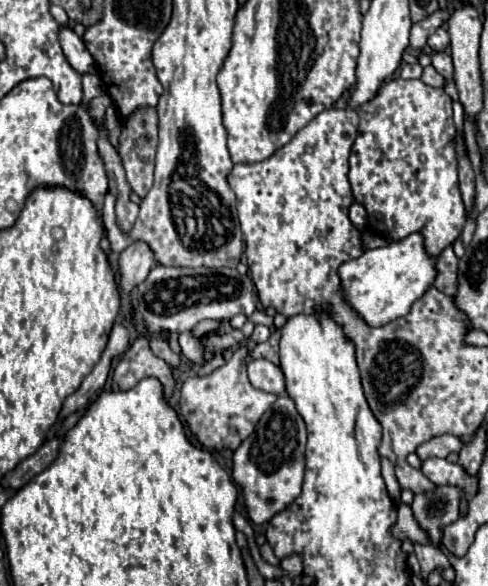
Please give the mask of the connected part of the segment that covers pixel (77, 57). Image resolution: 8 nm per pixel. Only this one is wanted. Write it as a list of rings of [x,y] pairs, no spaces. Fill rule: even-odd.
[[[61,29],[59,39],[61,39],[61,47],[67,61],[77,73],[85,75],[95,71],[95,61],[91,59],[91,53],[85,49],[85,43],[75,35],[73,29]]]

